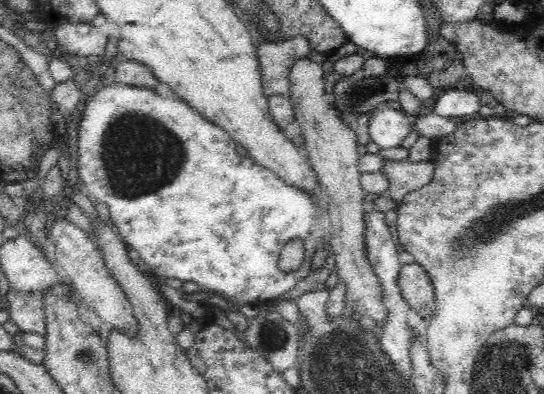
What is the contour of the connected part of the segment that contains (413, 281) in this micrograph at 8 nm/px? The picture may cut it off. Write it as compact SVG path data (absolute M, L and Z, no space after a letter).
M416 262L405 264L396 277L396 283L404 302L420 317L430 320L435 307L435 289L426 270Z

